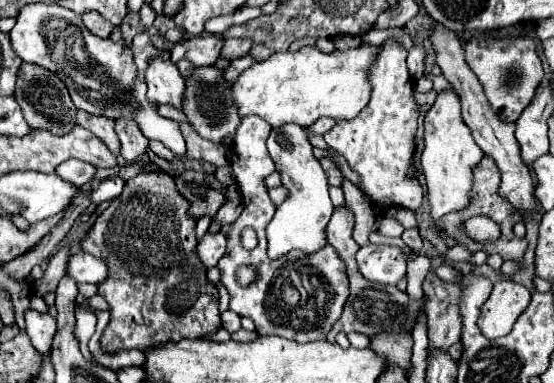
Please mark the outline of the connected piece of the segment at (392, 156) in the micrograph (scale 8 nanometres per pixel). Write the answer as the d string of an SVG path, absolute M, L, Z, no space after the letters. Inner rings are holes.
M385 42L369 74L373 94L367 108L361 110L361 114L353 120L337 120L335 126L323 136L325 142L331 148L337 148L337 152L343 154L349 166L361 176L361 190L369 200L375 202L375 210L381 210L381 198L389 198L393 204L407 204L409 210L417 210L425 194L421 182L407 176L409 168L415 166L413 140L417 132L419 110L417 102L413 100L415 88L405 58L405 48L401 48L397 42Z

